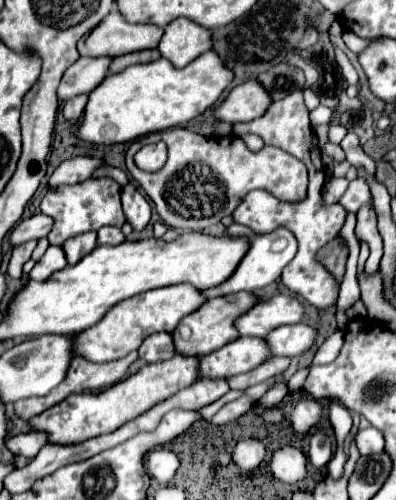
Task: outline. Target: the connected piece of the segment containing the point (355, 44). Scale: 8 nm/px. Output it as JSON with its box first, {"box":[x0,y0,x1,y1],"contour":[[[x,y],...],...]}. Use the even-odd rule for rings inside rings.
{"box":[343,31,377,55],"contour":[[[345,31],[345,33],[343,33],[343,41],[345,41],[345,45],[347,45],[355,55],[359,55],[365,47],[369,47],[369,43],[375,43],[377,39],[363,39],[363,37],[357,37],[357,35],[351,33],[351,31]]]}

